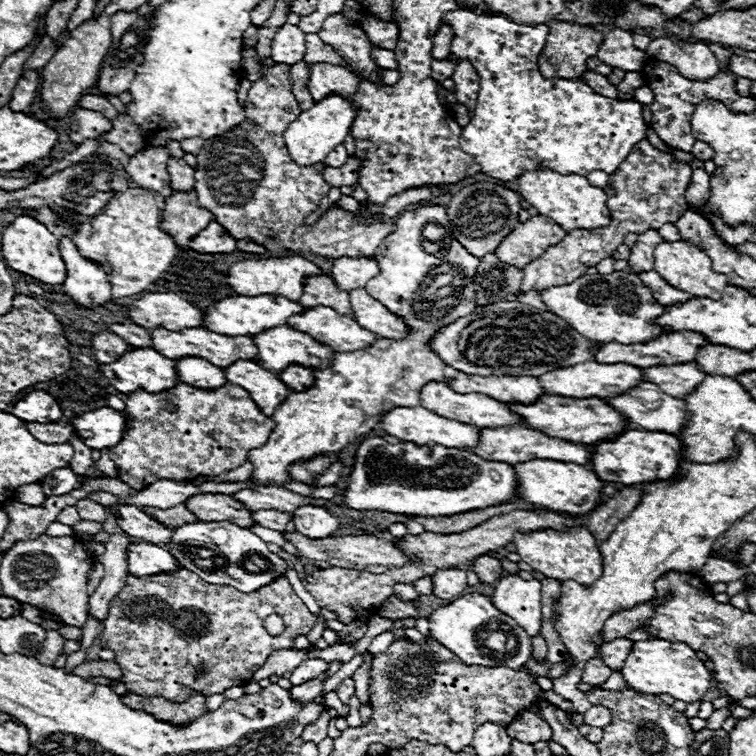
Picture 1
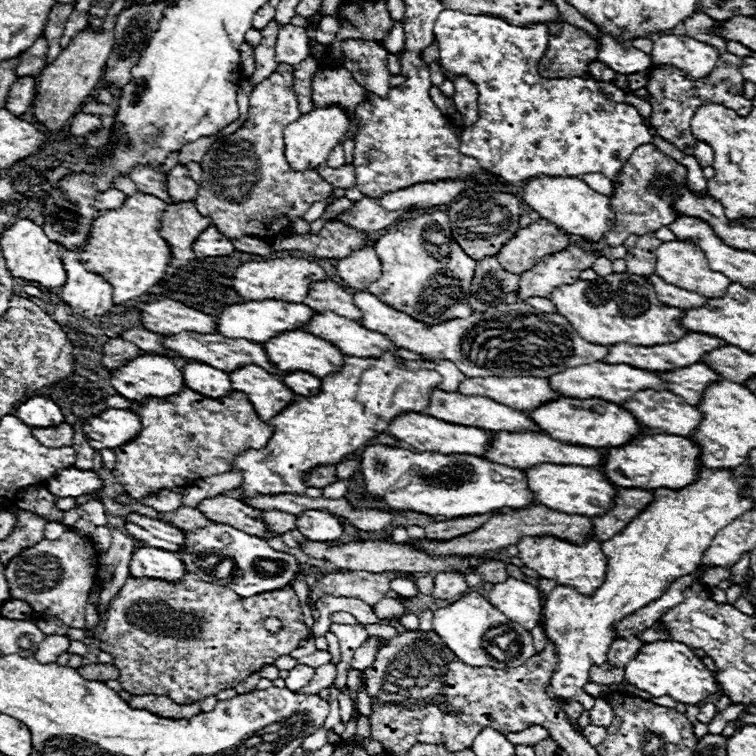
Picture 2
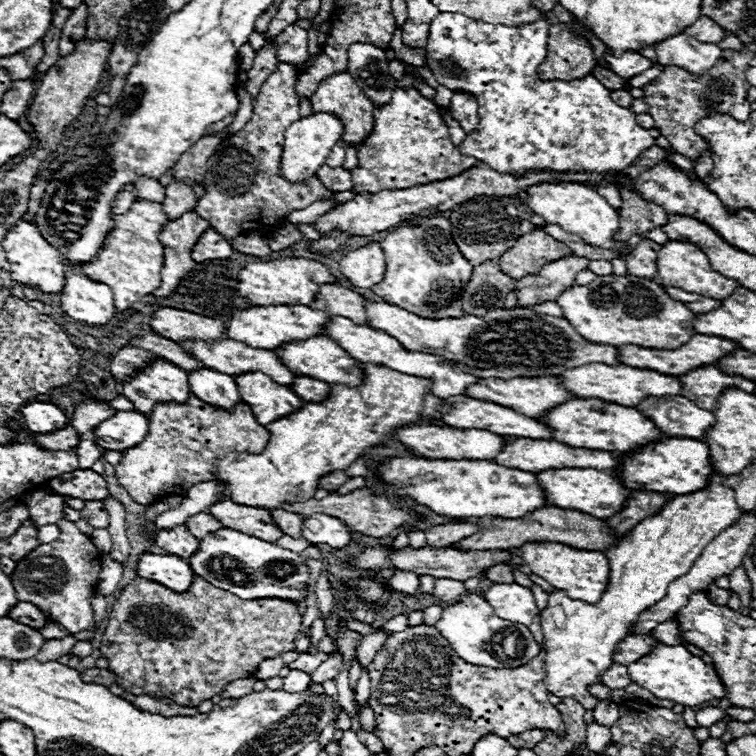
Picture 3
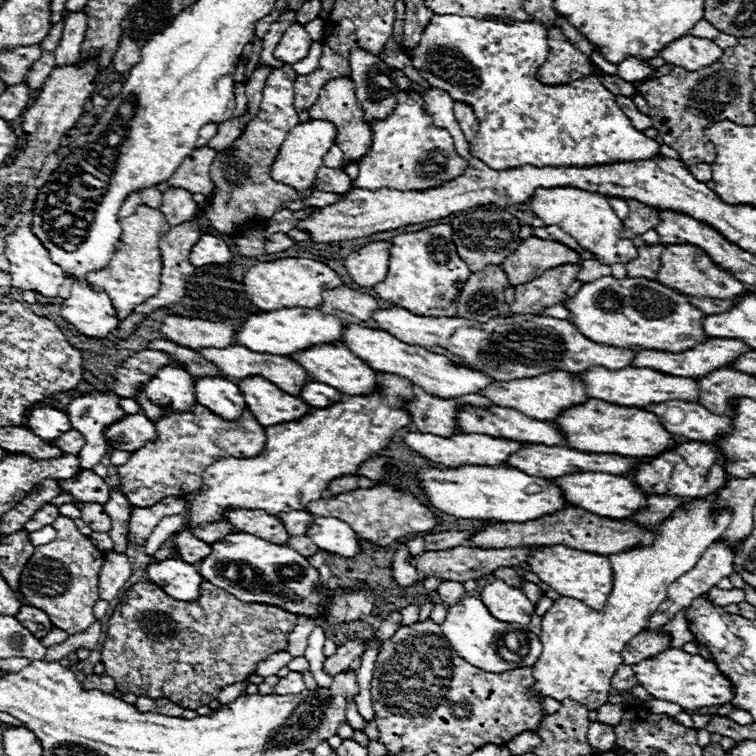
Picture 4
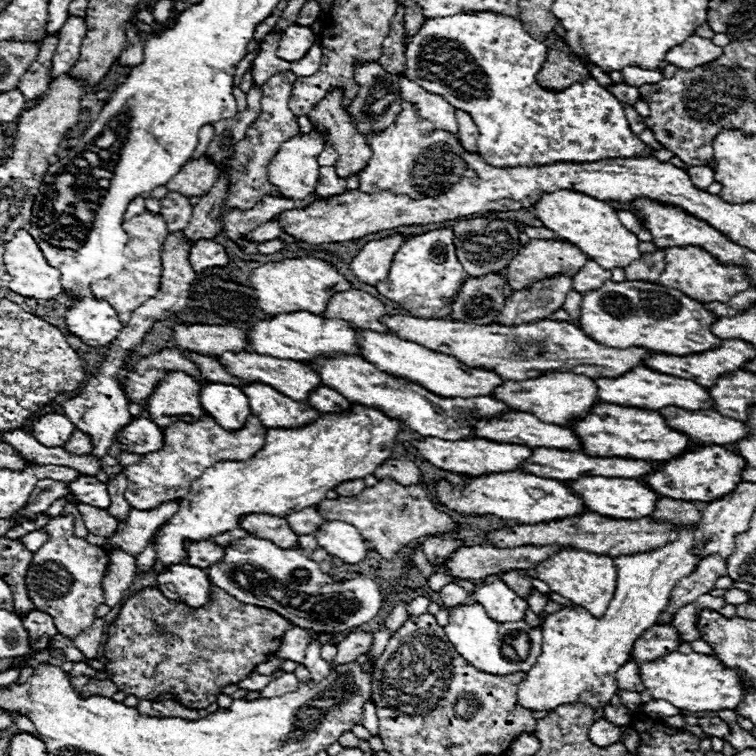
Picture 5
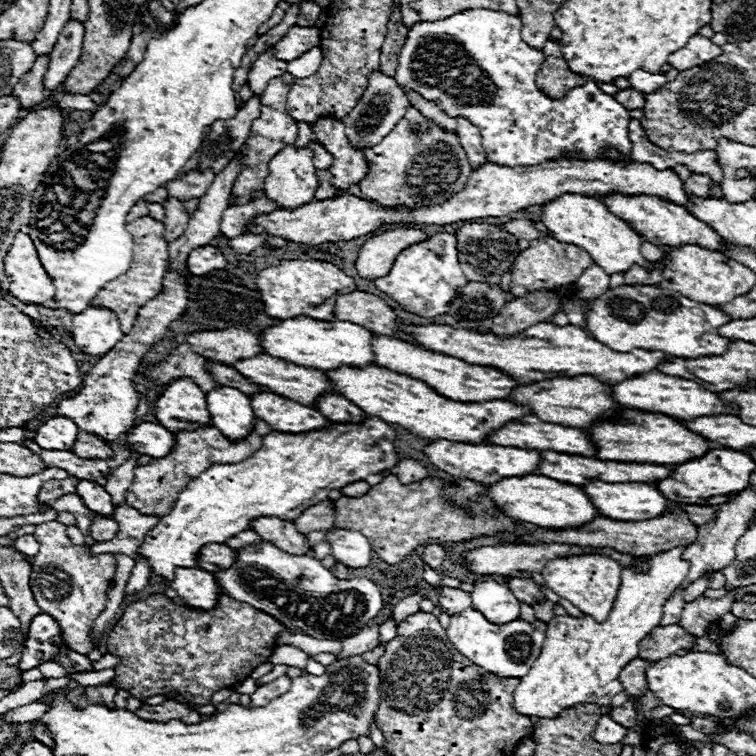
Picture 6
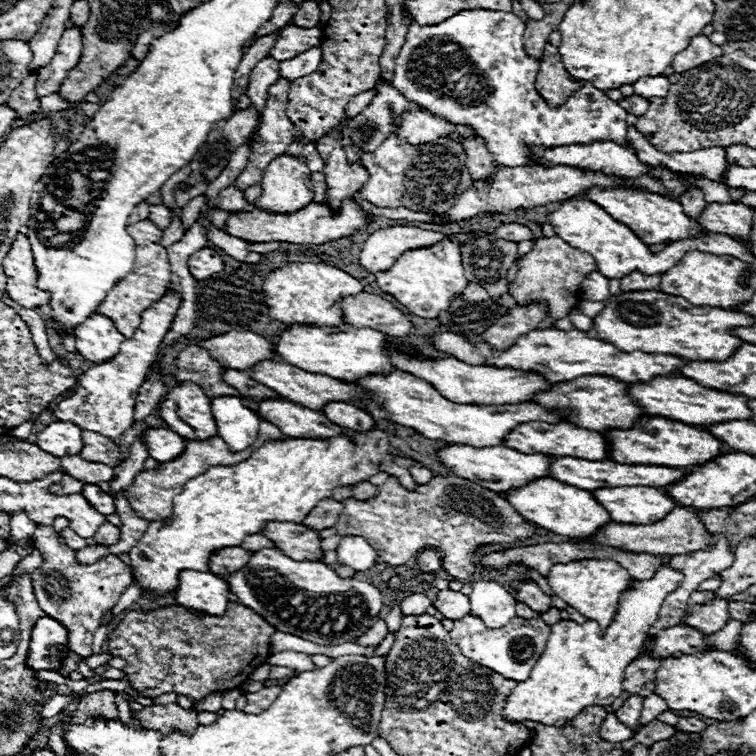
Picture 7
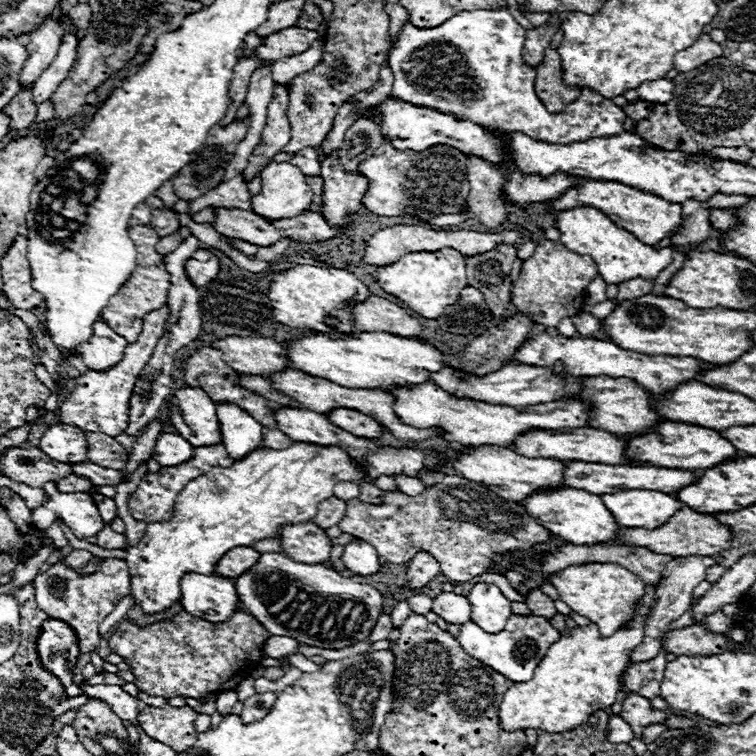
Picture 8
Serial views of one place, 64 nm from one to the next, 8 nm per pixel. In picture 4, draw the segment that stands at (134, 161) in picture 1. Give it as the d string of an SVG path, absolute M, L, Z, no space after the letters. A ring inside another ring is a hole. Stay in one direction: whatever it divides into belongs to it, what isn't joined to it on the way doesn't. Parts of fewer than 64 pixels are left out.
M156 186L140 190L140 196L142 196L142 202L148 204L148 206L152 206L152 208L158 208L162 204L162 192Z

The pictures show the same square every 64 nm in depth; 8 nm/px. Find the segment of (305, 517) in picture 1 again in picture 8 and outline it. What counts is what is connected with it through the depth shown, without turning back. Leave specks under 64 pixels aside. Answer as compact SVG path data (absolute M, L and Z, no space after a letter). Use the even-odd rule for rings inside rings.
M364 540L348 542L344 546L344 552L342 552L342 562L348 570L352 570L354 574L360 574L360 576L374 574L380 568L376 550Z

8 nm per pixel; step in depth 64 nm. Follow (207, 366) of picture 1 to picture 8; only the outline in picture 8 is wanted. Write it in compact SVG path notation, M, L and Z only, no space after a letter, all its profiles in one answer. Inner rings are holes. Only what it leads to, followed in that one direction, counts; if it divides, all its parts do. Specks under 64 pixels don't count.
M216 402L216 416L220 422L222 442L236 460L260 448L262 442L262 426L236 404Z

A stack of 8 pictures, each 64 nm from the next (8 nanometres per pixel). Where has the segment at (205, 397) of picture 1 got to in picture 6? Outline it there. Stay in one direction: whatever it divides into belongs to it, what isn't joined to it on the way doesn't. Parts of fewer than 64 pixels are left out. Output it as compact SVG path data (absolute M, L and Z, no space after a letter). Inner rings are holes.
M258 418L254 422L252 432L242 442L232 442L214 424L200 426L196 430L172 432L176 438L176 444L166 456L152 458L148 464L136 466L132 486L128 488L128 494L126 494L126 504L136 508L142 514L148 514L148 516L150 514L160 514L160 516L170 514L178 494L188 486L188 482L192 478L198 478L212 464L232 464L232 462L240 462L240 460L250 458L262 446L262 438L268 432L272 432L272 428L268 428L268 424Z

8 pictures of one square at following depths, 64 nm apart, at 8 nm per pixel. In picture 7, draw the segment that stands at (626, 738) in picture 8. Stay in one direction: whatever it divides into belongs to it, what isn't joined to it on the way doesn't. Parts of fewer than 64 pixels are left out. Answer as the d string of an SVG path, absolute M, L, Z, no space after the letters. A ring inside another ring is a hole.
M608 714L600 726L600 738L606 742L624 742L628 738L632 738L632 730L628 726L624 726L622 722L618 722L618 718L614 714Z

